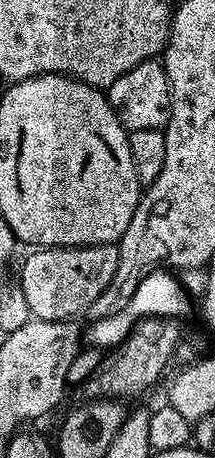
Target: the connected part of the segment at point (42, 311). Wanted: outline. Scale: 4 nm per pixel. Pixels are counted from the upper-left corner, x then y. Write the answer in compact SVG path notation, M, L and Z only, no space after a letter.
M79 245L76 247L37 247L21 265L19 284L23 291L23 299L27 299L30 314L39 321L67 321L76 318L76 313L84 314L99 295L111 283L121 258L118 246L111 245Z

